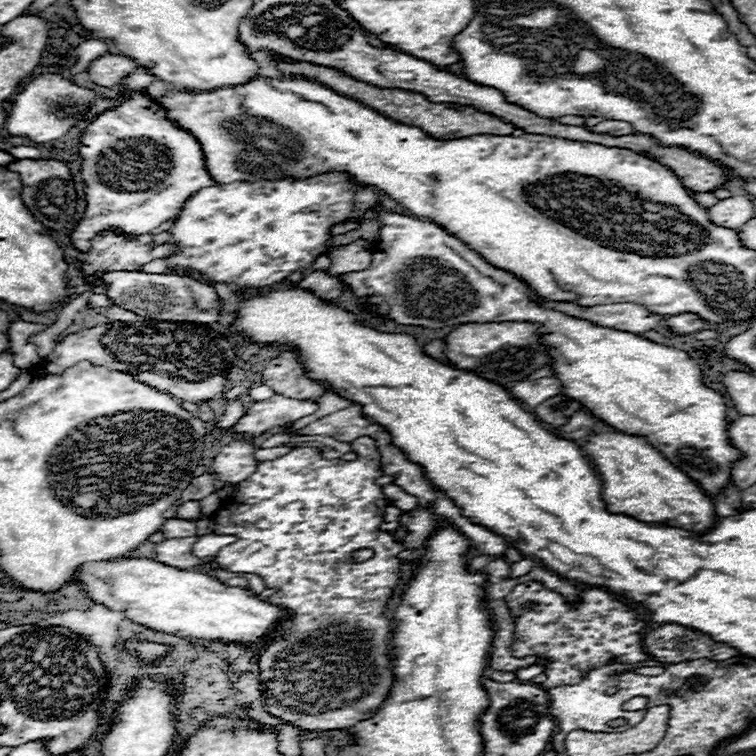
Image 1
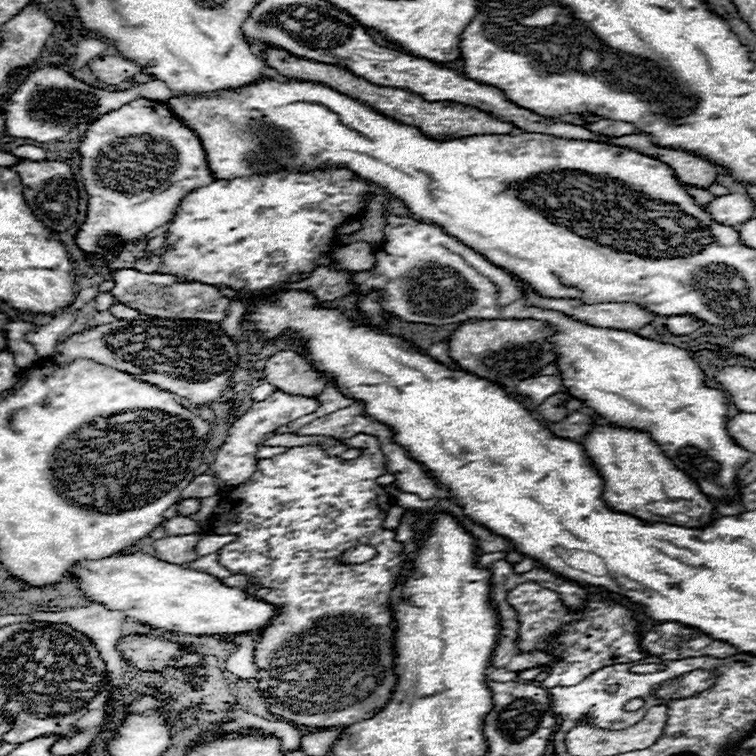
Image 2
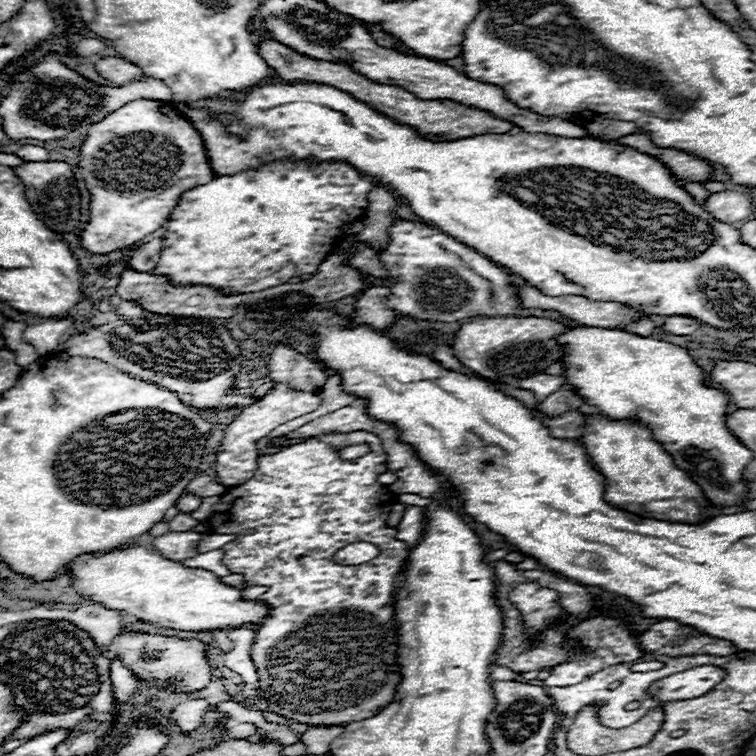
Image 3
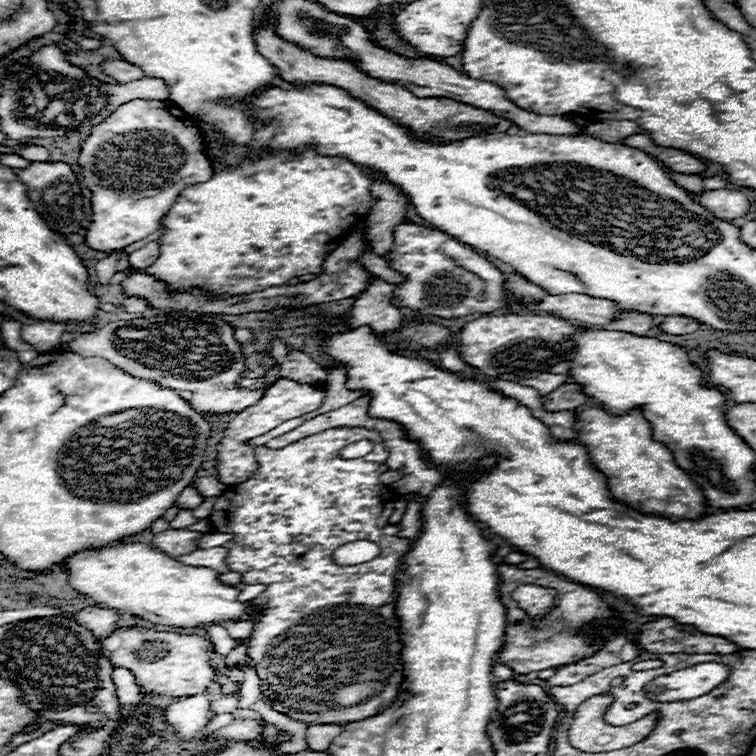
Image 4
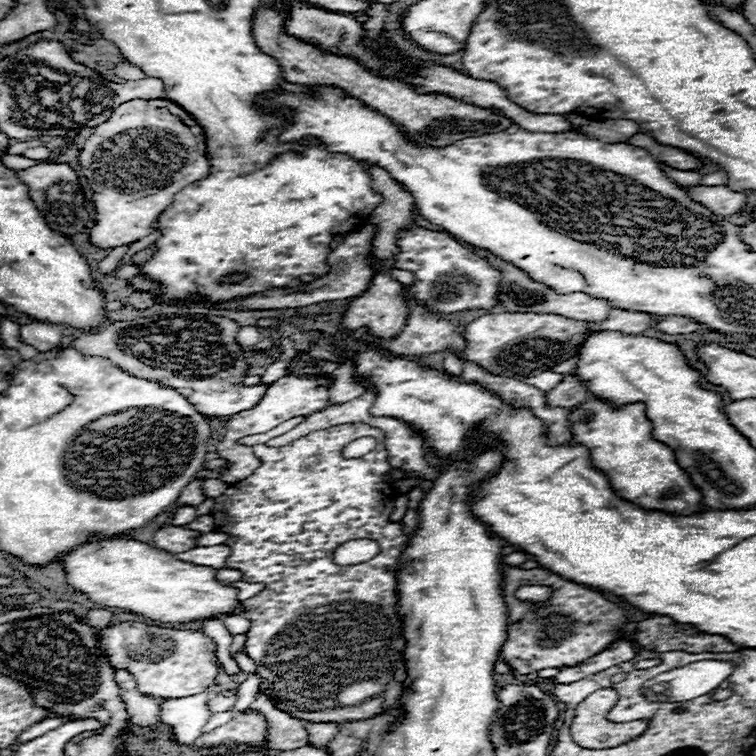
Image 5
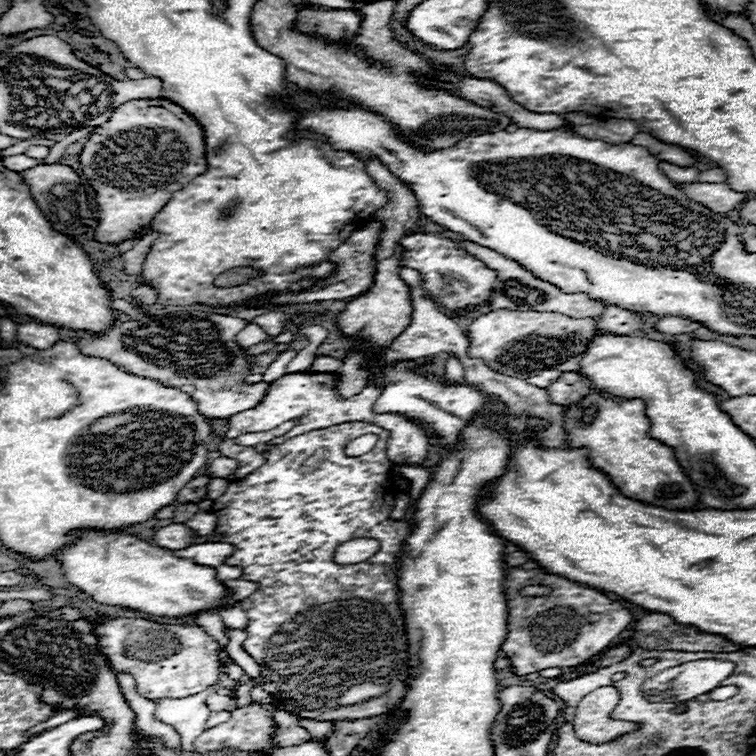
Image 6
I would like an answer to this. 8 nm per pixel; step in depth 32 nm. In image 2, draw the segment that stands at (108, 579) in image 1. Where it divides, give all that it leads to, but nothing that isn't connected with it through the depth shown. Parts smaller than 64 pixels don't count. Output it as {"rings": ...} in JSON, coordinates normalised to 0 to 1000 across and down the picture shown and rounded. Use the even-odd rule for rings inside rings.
{"rings":[[[188,730],[111,741],[98,749],[98,765],[122,796],[132,796],[143,807],[161,807],[177,823],[217,836],[296,844],[307,844],[312,839],[341,841],[365,815],[365,804],[360,799],[328,791],[320,778],[304,778],[280,759],[238,751]]]}

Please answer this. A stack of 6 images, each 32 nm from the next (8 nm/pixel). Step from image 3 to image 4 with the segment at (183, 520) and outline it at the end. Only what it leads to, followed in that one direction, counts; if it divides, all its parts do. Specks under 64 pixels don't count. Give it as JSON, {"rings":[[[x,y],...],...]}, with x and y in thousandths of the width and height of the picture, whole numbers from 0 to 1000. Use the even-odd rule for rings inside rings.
{"rings":[[[238,675],[235,683],[228,688],[228,698],[238,698],[238,701],[251,698],[254,693],[259,693],[259,685],[257,685],[254,677],[249,677],[249,675]]]}

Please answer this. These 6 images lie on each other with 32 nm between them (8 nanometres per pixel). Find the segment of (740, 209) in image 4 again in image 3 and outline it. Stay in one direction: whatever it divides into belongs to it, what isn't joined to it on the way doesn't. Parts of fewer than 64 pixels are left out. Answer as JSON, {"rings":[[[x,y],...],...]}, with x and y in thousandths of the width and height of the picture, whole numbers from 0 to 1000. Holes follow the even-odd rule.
{"rings":[[[955,254],[955,257],[942,257],[931,270],[931,278],[937,278],[947,291],[971,296],[979,291],[989,291],[997,280],[997,272],[987,257],[979,254]]]}

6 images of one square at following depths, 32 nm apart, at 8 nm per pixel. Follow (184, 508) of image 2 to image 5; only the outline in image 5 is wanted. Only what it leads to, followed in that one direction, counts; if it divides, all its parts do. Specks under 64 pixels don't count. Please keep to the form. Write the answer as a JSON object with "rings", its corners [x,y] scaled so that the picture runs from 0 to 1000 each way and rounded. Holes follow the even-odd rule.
{"rings":[[[257,635],[251,638],[241,651],[238,651],[238,659],[233,661],[235,669],[262,669],[272,661],[272,656],[267,653],[267,646],[265,646],[265,635]]]}

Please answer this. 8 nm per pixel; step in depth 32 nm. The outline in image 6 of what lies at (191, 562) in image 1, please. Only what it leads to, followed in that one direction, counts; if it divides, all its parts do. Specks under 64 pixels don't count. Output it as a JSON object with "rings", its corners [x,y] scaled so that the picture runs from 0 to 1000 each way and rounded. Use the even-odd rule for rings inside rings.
{"rings":[[[225,693],[206,701],[204,720],[220,728],[241,728],[257,720],[257,704],[246,693]]]}

